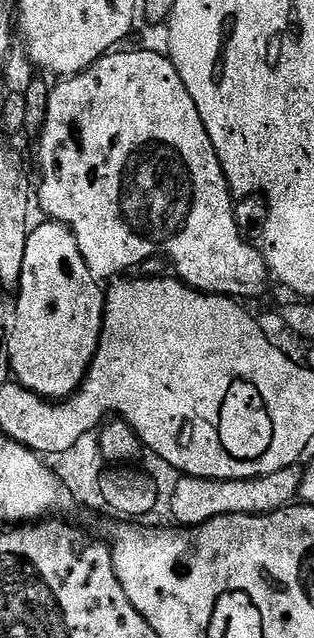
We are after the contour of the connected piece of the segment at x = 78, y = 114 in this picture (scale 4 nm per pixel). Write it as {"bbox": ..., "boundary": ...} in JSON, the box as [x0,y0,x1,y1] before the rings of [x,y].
{"bbox":[36,50,268,298],"boundary":[[[115,50],[100,57],[90,68],[77,72],[69,78],[62,78],[50,89],[48,98],[47,121],[42,133],[37,137],[38,172],[42,175],[42,185],[37,185],[36,200],[42,203],[45,214],[51,221],[66,224],[80,248],[88,268],[99,282],[110,282],[122,274],[118,268],[141,260],[143,256],[155,253],[169,259],[169,267],[173,275],[194,288],[197,292],[212,292],[216,296],[243,298],[242,296],[262,296],[266,292],[268,269],[261,251],[243,236],[236,226],[234,217],[235,197],[232,195],[224,170],[220,166],[220,158],[216,146],[212,146],[212,138],[208,138],[208,130],[204,130],[204,118],[200,118],[200,110],[196,110],[196,102],[192,102],[192,94],[188,94],[188,86],[180,78],[176,66],[169,55],[158,52],[140,52],[133,50],[124,52]]]}

